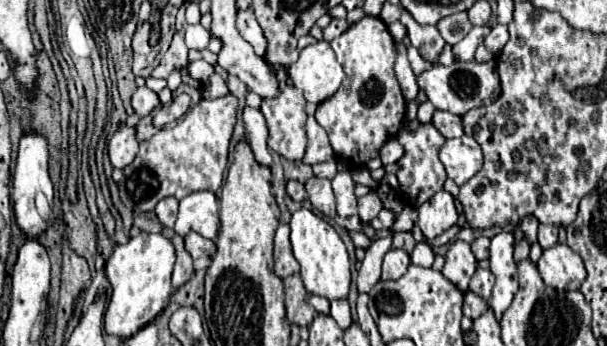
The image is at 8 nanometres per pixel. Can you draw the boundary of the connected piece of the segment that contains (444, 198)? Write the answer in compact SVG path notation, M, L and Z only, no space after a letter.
M441 190L431 200L419 206L417 226L421 228L427 240L441 236L453 224L457 224L457 210L453 204L453 196L449 192Z

